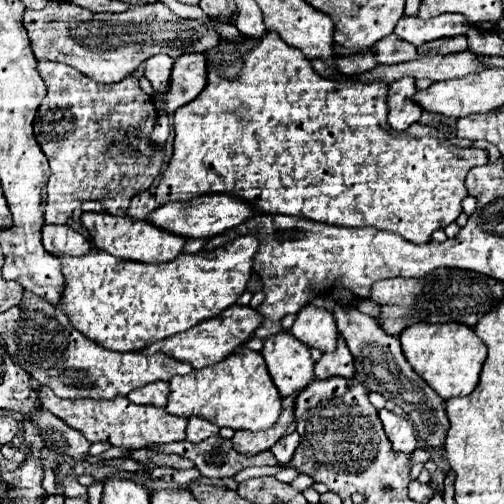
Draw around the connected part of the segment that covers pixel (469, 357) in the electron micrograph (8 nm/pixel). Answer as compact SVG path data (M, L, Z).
M417 322L405 328L399 334L401 348L413 370L431 384L431 388L443 398L449 400L453 396L471 394L479 382L479 372L487 358L487 346L479 340L473 328L457 322L447 324L425 324Z

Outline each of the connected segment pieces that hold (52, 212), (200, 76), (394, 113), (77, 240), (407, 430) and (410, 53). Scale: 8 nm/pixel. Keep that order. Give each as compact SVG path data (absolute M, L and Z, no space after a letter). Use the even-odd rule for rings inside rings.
M39 62L37 70L47 84L47 96L43 98L33 122L35 138L51 164L45 222L69 224L71 212L79 208L83 200L101 200L109 214L123 216L129 208L129 200L153 184L165 160L165 144L151 142L151 132L159 116L153 98L139 88L135 76L127 76L121 82L103 86L61 62Z
M185 54L179 56L173 64L171 78L169 78L169 90L167 92L155 92L153 98L157 106L171 114L179 106L191 102L205 86L205 56L203 54Z
M405 76L395 82L389 82L387 92L387 106L389 106L389 118L387 122L395 130L407 130L413 122L421 118L421 106L413 100L417 94L415 78Z
M45 226L43 246L53 256L85 256L91 242L69 226Z
M387 408L379 410L379 418L381 418L385 434L387 434L391 446L393 446L393 452L411 454L417 448L417 434L415 434L411 422L389 412Z
M395 34L385 36L385 40L379 40L373 50L377 54L377 60L381 60L381 64L401 64L419 56L413 44L397 38Z

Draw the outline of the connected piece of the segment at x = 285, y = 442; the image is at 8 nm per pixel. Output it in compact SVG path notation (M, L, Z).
M291 432L291 434L283 436L283 438L271 448L273 456L277 458L277 462L281 462L281 464L291 462L291 460L293 460L293 454L295 454L295 450L297 450L297 446L299 446L299 440L301 440L301 438L299 438L297 432Z

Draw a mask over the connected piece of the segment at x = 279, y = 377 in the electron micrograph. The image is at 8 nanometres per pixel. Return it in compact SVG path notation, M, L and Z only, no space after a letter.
M289 332L265 338L261 354L283 398L289 396L289 392L299 392L313 380L313 358L309 348Z

